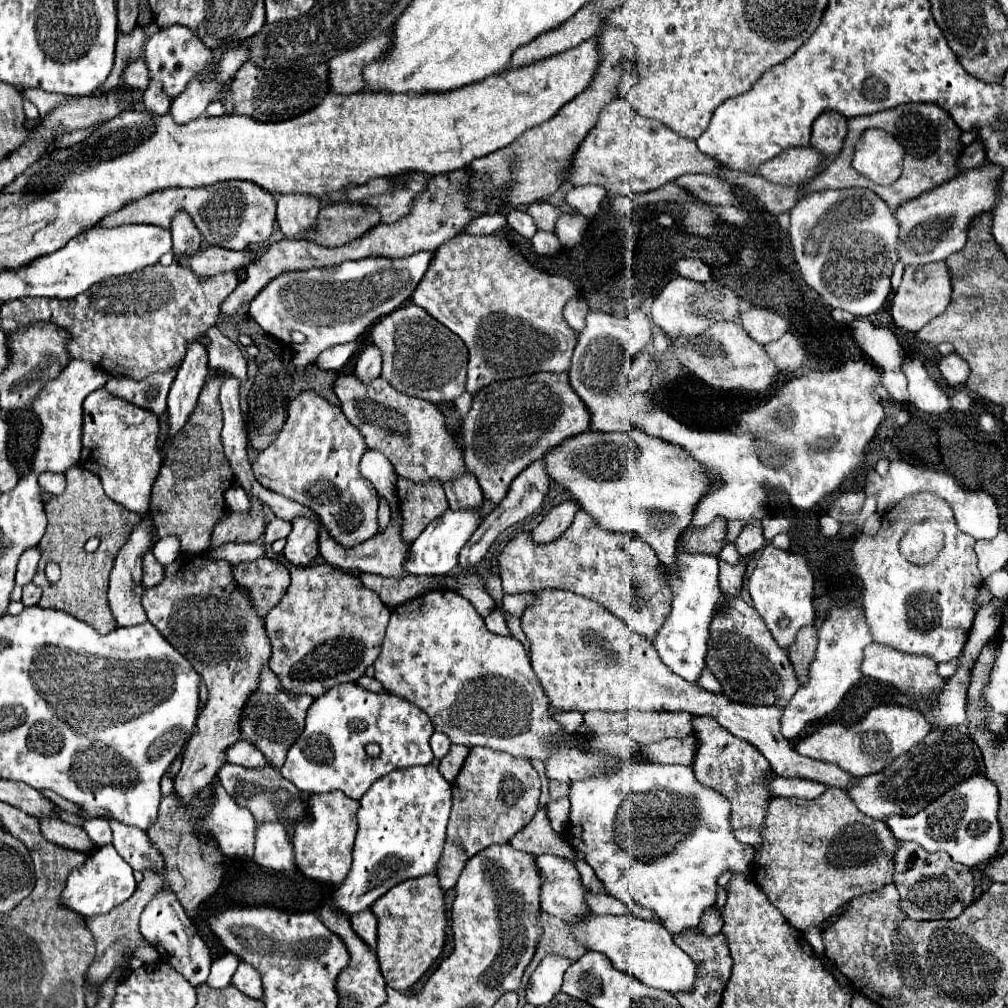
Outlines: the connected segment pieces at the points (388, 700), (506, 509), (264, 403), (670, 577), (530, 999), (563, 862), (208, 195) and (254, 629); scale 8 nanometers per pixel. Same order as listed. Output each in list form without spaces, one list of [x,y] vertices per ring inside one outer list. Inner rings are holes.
[[[340,684],[312,702],[306,728],[288,750],[280,772],[302,792],[322,794],[340,790],[348,798],[360,800],[384,774],[430,764],[434,758],[430,750],[432,734],[434,724],[430,716],[414,704],[388,692],[376,694],[358,684]],[[370,742],[380,746],[382,752],[378,758],[366,756],[364,746]]]
[[[544,458],[532,462],[526,470],[522,470],[522,472],[516,476],[516,480],[510,484],[510,490],[508,490],[506,498],[498,504],[498,508],[494,510],[494,514],[490,514],[490,516],[486,518],[486,522],[480,526],[480,530],[476,530],[476,534],[472,536],[472,542],[468,542],[468,546],[464,546],[464,550],[460,552],[460,566],[478,564],[478,562],[484,558],[486,550],[490,548],[490,544],[496,540],[496,536],[498,536],[500,532],[504,532],[508,526],[512,526],[512,524],[524,520],[526,516],[530,516],[530,514],[542,504],[544,496],[548,494],[550,484],[552,484],[550,480],[552,480],[552,478],[550,478],[548,472],[546,472],[546,460],[544,460]]]
[[[246,316],[244,320],[238,322],[238,332],[240,334],[248,334],[254,344],[260,348],[260,354],[256,356],[256,364],[258,364],[258,376],[254,380],[254,386],[248,394],[248,404],[250,404],[250,416],[248,416],[248,438],[250,444],[256,450],[264,450],[282,430],[282,426],[286,424],[286,410],[288,404],[292,402],[294,396],[298,396],[300,392],[318,392],[322,398],[326,398],[332,404],[338,404],[338,398],[332,390],[332,382],[334,382],[334,372],[322,370],[316,364],[308,364],[304,370],[298,370],[294,366],[290,366],[292,362],[292,348],[288,344],[284,344],[282,340],[268,336],[258,324],[256,320],[252,320],[252,316]]]
[[[682,550],[676,552],[676,558],[678,572],[666,570],[666,580],[674,592],[672,612],[660,628],[654,648],[660,652],[660,658],[668,668],[672,668],[686,682],[696,684],[702,668],[706,666],[710,624],[714,616],[726,608],[728,596],[722,592],[718,582],[718,558],[708,554],[686,554]]]
[[[546,956],[530,976],[530,982],[526,986],[526,1002],[532,1006],[548,1004],[552,996],[560,992],[562,976],[570,964],[572,962],[562,956]]]
[[[554,854],[538,856],[538,868],[544,876],[542,884],[542,910],[564,922],[586,918],[592,914],[586,902],[586,888],[582,884],[580,872],[570,860]]]
[[[242,180],[218,182],[204,188],[164,188],[138,198],[136,202],[124,204],[114,214],[108,214],[98,222],[100,228],[112,228],[120,224],[154,224],[170,228],[170,222],[178,210],[186,210],[200,234],[212,246],[222,246],[228,250],[244,250],[248,244],[266,242],[276,224],[276,198],[260,186]]]
[[[248,496],[248,512],[228,510],[214,526],[210,546],[202,554],[180,552],[178,558],[164,566],[164,580],[144,592],[142,606],[148,620],[160,634],[192,664],[202,676],[210,698],[202,708],[196,732],[184,748],[184,764],[174,780],[174,790],[182,800],[192,800],[200,790],[208,788],[224,766],[226,750],[242,740],[242,712],[248,698],[260,684],[260,672],[268,666],[272,644],[266,634],[264,618],[258,616],[248,590],[244,590],[232,574],[232,564],[212,560],[208,554],[230,542],[256,542],[264,536],[266,514],[264,504],[256,496]]]

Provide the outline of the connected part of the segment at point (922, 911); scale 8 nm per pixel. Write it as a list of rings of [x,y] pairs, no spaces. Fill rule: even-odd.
[[[900,842],[900,850],[896,854],[894,884],[900,890],[902,910],[912,920],[958,918],[970,906],[974,896],[972,868],[954,862],[946,852],[930,854],[912,842]]]

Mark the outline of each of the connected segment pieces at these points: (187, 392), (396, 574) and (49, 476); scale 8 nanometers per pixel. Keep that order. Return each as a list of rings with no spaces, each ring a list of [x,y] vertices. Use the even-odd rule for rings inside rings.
[[[200,338],[188,342],[188,354],[180,364],[176,378],[168,392],[168,414],[170,414],[170,434],[172,438],[176,430],[184,426],[188,416],[196,406],[196,398],[206,382],[208,374],[208,354]]]
[[[394,514],[394,518],[396,518],[396,522],[390,522],[384,532],[372,536],[370,540],[366,540],[364,544],[354,546],[354,548],[338,546],[328,536],[324,526],[320,526],[320,554],[322,554],[322,558],[328,564],[332,564],[336,568],[342,568],[342,570],[360,570],[360,572],[380,574],[380,576],[386,576],[386,578],[406,578],[408,572],[404,570],[404,562],[408,558],[410,544],[404,542],[404,538],[402,538],[402,514]]]
[[[42,472],[38,476],[38,484],[42,490],[50,492],[52,496],[58,496],[64,492],[66,486],[66,476],[64,474],[54,474],[54,472]]]

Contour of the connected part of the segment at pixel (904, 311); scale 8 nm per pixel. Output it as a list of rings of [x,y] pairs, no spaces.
[[[944,260],[920,266],[906,266],[902,284],[892,298],[892,318],[896,326],[900,326],[902,330],[918,332],[932,318],[940,316],[948,308],[950,300],[952,300],[952,282],[950,282],[950,270]]]

